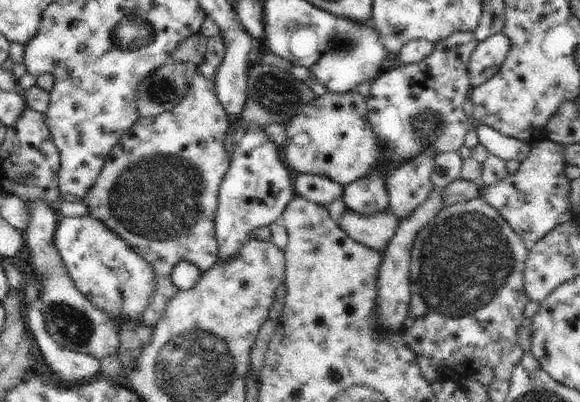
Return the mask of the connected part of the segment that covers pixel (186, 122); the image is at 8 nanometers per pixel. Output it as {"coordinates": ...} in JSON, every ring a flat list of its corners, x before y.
{"coordinates":[[222,34,210,37,206,49,204,61,197,65,195,74,190,79,186,99,162,115,138,119,106,155,100,175,83,201,88,206,90,217,102,221,152,265,156,273,156,291,150,297,152,303,142,315,142,324,147,326,158,325,164,315,166,303,170,301,168,289,172,287,170,273,172,275,174,267,180,261,188,261,196,265,202,273,206,273,210,267,214,267,219,251,215,231,218,191,232,163,232,155,225,147,230,121,228,113,218,101,215,89,216,73,226,55]]}

